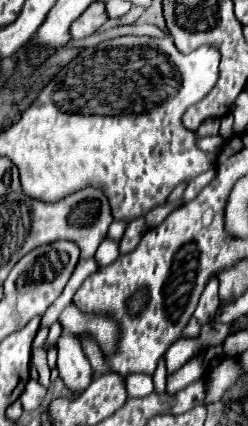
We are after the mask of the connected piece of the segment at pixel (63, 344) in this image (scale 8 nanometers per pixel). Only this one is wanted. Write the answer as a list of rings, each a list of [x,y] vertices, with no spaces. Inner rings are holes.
[[[64,332],[58,338],[58,374],[74,392],[84,392],[92,382],[92,366],[82,350],[78,336]]]

